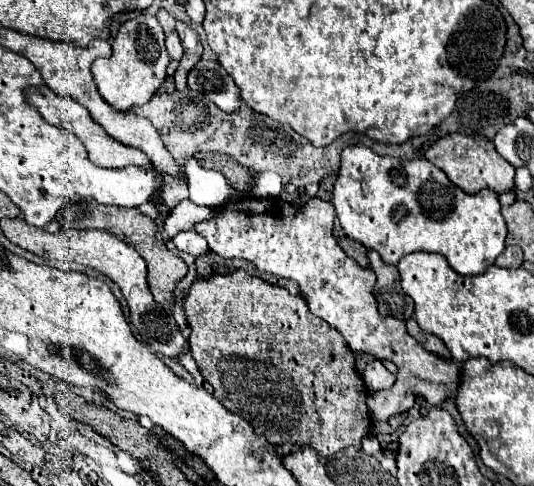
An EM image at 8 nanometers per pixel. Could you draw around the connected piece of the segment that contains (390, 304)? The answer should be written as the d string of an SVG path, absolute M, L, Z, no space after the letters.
M368 250L370 268L376 274L376 288L374 294L378 296L378 306L384 316L394 316L400 320L408 320L414 314L414 302L402 292L400 274L396 266L382 262L378 252Z

